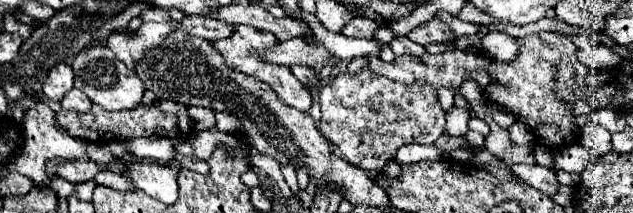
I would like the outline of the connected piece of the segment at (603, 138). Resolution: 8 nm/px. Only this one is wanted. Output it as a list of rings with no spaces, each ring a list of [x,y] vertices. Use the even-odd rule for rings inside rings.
[[[588,123],[582,127],[582,133],[580,133],[580,141],[592,149],[596,155],[604,155],[612,149],[612,143],[610,143],[610,133],[598,125],[598,123]]]

